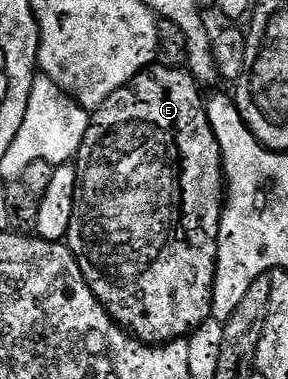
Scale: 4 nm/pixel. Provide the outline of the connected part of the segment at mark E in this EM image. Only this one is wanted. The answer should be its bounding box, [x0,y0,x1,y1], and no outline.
[66,63,226,346]

